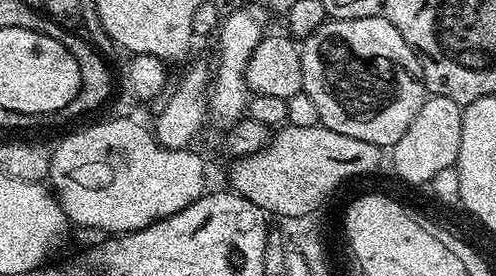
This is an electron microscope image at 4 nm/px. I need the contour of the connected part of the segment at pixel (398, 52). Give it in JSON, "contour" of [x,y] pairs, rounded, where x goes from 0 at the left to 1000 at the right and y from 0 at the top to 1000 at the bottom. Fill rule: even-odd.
{"contour":[[[776,58],[742,69],[659,69],[633,120],[607,152],[609,333],[637,373],[641,435],[685,489],[710,489],[710,504],[734,504],[764,533],[790,533],[823,475],[823,446],[839,431],[863,326],[851,301],[851,246],[843,203],[815,156],[815,127],[790,98]]]}

